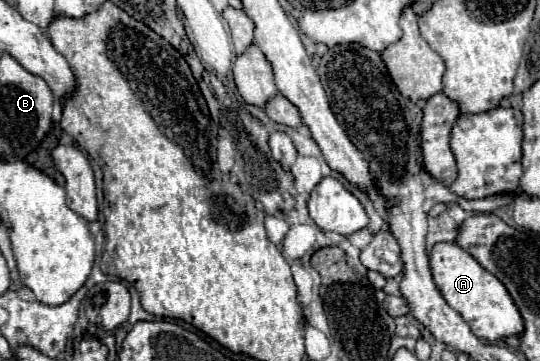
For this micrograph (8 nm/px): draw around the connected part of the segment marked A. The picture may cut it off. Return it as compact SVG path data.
M454 242L436 244L430 254L430 268L434 282L446 298L446 302L458 314L462 314L462 318L470 324L472 332L478 338L498 342L508 336L520 336L524 332L524 320L506 286L494 274L484 270L464 248L460 248Z

